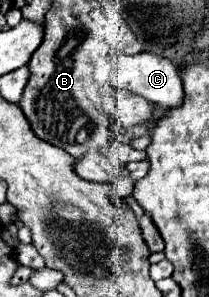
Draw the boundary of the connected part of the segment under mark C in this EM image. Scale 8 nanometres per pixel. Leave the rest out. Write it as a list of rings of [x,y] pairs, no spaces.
[[[139,53],[139,55],[117,55],[111,63],[111,81],[117,89],[127,89],[135,95],[145,97],[147,101],[161,105],[165,109],[173,109],[183,103],[183,81],[179,75],[179,67],[155,53]]]

